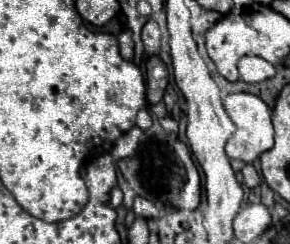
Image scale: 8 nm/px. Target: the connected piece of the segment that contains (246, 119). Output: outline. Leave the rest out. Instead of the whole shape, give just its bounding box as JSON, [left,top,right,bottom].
[223,92,273,162]

